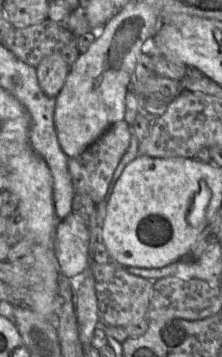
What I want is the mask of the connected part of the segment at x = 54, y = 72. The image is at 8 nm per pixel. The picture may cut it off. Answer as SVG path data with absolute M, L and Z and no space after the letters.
M59 55L44 58L36 67L41 90L49 97L56 98L62 90L70 67Z

